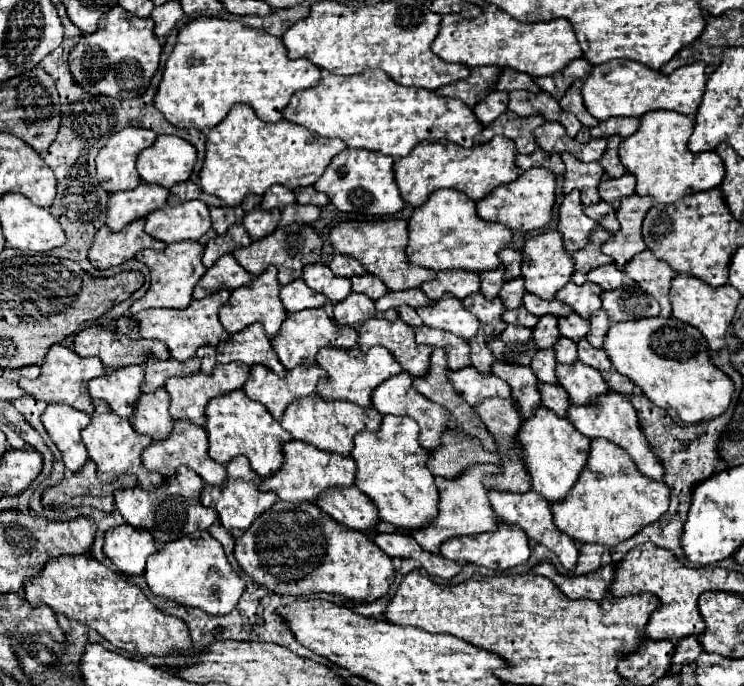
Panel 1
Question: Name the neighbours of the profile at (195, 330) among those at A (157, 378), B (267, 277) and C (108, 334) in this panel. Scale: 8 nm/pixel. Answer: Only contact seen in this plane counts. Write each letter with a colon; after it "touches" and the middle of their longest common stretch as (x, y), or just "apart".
A: touches (175, 359)
B: touches (219, 318)
C: touches (151, 338)

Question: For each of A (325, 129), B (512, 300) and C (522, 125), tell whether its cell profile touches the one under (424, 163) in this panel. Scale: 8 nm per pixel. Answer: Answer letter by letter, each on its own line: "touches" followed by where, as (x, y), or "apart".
A: touches (438, 141)
B: apart
C: touches (513, 142)

